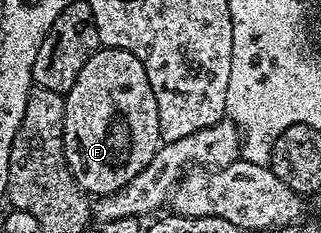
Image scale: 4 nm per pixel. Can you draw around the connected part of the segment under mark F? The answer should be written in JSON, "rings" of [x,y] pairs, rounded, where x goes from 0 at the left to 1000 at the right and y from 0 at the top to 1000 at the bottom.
{"rings":[[[312,202],[308,219],[277,249],[277,266],[265,266],[265,283],[252,283],[252,318],[240,318],[240,352],[227,352],[221,382],[202,399],[196,433],[202,438],[196,639],[209,665],[209,704],[234,751],[234,777],[255,798],[262,824],[296,850],[346,841],[358,824],[377,820],[402,781],[414,781],[414,764],[427,764],[427,747],[439,747],[439,730],[452,730],[452,712],[464,712],[464,695],[477,695],[477,678],[502,631],[495,511],[489,506],[489,421],[477,421],[477,386],[464,369],[464,318],[452,318],[452,283],[439,283],[433,253],[414,232],[402,232],[402,215]]]}

